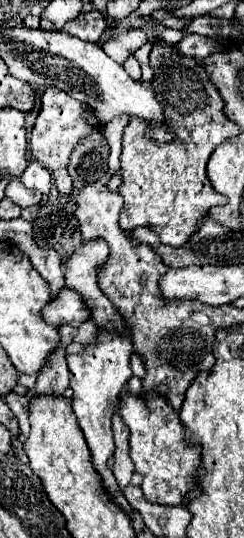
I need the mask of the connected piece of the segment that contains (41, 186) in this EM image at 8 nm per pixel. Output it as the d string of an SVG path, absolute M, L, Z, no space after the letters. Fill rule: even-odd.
M30 160L28 162L28 168L20 176L20 180L30 190L38 190L42 194L48 194L50 192L50 172L40 162Z

